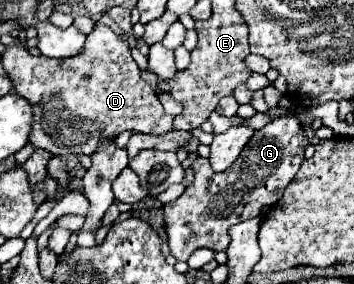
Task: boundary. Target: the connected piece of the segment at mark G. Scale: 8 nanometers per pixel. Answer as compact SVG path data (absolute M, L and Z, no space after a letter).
M290 116L272 120L264 128L256 130L236 162L220 174L212 172L206 158L194 160L194 182L186 186L184 194L174 200L174 204L164 204L164 226L172 256L186 262L198 248L224 252L230 244L228 228L232 224L260 216L264 206L272 206L276 200L280 200L284 188L298 172L308 144L310 142L300 120Z

